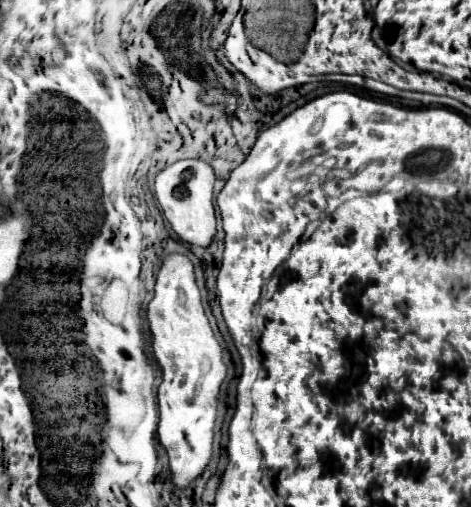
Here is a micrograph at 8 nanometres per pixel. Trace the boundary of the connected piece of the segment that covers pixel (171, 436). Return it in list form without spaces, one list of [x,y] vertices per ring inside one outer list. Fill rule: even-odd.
[[[171,254],[163,260],[147,318],[153,334],[153,352],[163,370],[163,382],[159,386],[161,420],[157,434],[169,454],[173,482],[179,488],[185,488],[201,476],[211,458],[217,394],[227,372],[221,360],[221,346],[203,312],[201,294],[189,258]]]

